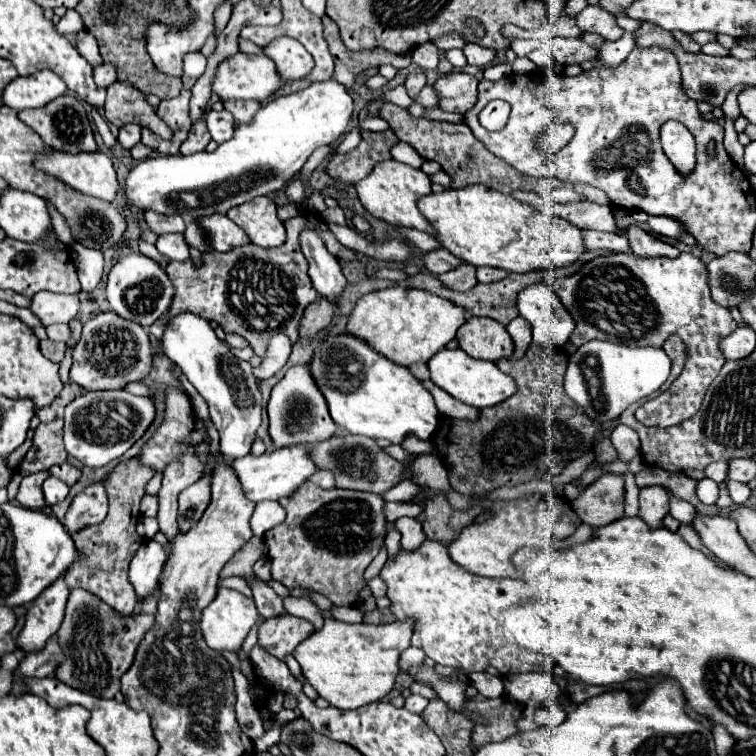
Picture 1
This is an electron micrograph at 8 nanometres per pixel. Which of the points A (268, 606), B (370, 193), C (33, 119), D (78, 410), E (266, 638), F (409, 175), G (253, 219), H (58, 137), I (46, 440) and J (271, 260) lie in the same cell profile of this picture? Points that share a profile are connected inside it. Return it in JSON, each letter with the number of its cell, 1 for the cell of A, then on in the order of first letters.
{"A":1,"B":2,"C":3,"D":4,"E":5,"F":2,"G":6,"H":3,"I":7,"J":8}

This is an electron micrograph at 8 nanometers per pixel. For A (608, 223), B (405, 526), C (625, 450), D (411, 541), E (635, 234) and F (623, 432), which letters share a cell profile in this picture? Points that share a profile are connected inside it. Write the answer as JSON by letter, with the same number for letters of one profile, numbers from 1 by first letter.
{"A":1,"B":2,"C":3,"D":2,"E":4,"F":3}

